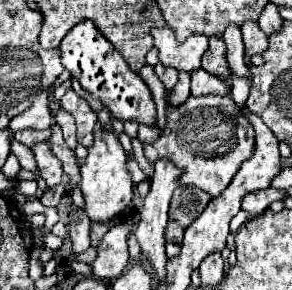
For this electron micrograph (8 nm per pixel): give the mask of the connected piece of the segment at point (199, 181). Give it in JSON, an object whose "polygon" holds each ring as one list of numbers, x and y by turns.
{"polygon":[[189,95,185,103,173,107,167,99,167,123,163,133,153,143,143,143,143,151,149,163,157,159,169,159,181,171,179,185,193,185,217,197,231,183,235,169,251,157,255,149,253,125,241,115,233,99,221,95]]}

